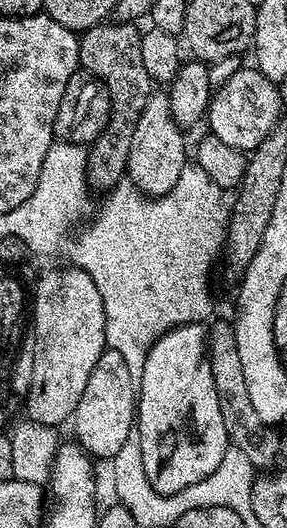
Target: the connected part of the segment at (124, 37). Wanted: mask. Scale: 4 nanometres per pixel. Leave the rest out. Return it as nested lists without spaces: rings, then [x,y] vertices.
[[[106,21],[79,35],[79,64],[104,85],[109,94],[109,120],[99,137],[88,148],[89,160],[85,175],[94,192],[108,193],[126,178],[135,125],[143,117],[143,108],[155,94],[155,84],[143,66],[142,32],[131,23]]]

